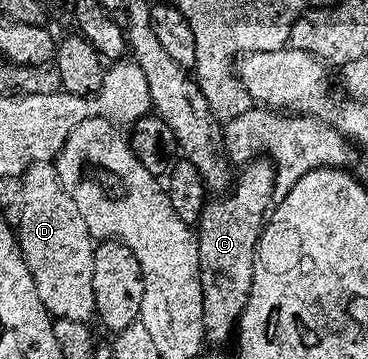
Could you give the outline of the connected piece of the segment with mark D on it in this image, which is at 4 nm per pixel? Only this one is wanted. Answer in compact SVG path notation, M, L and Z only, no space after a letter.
M34 163L22 176L22 221L18 228L20 252L34 277L34 289L53 320L91 320L96 313L94 305L94 240L78 213L78 205L70 201L63 185L58 181L56 168L52 163Z

